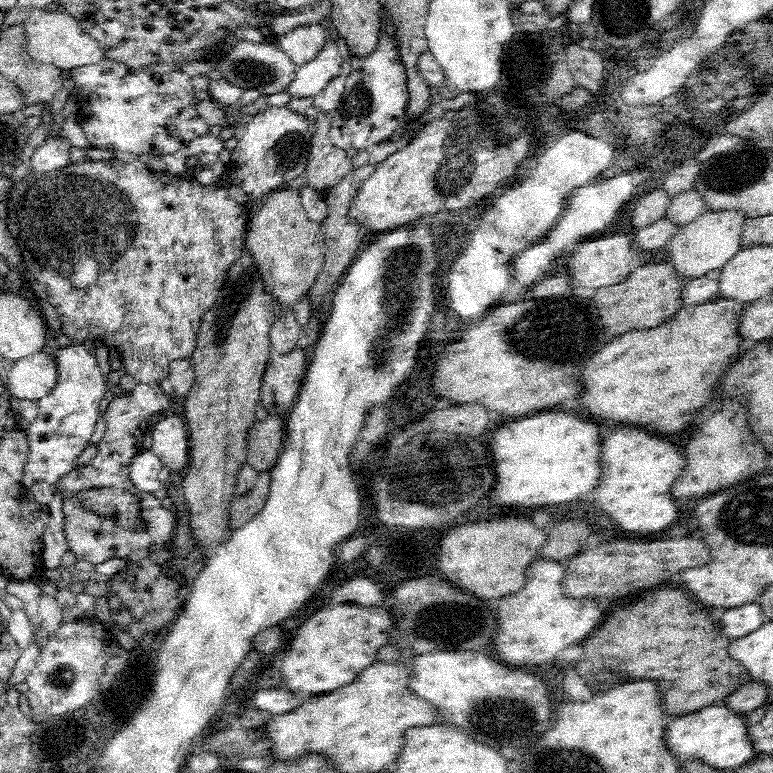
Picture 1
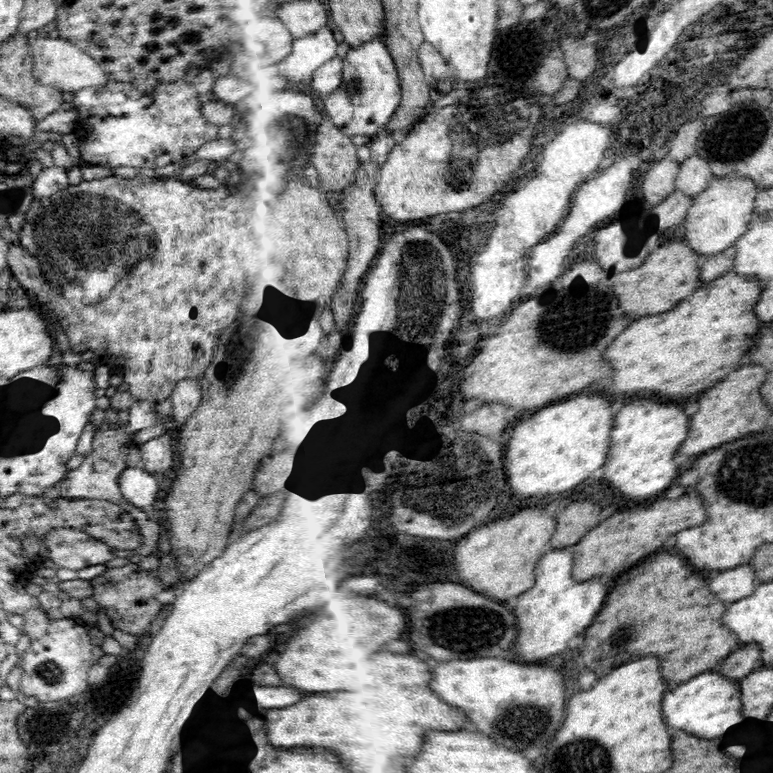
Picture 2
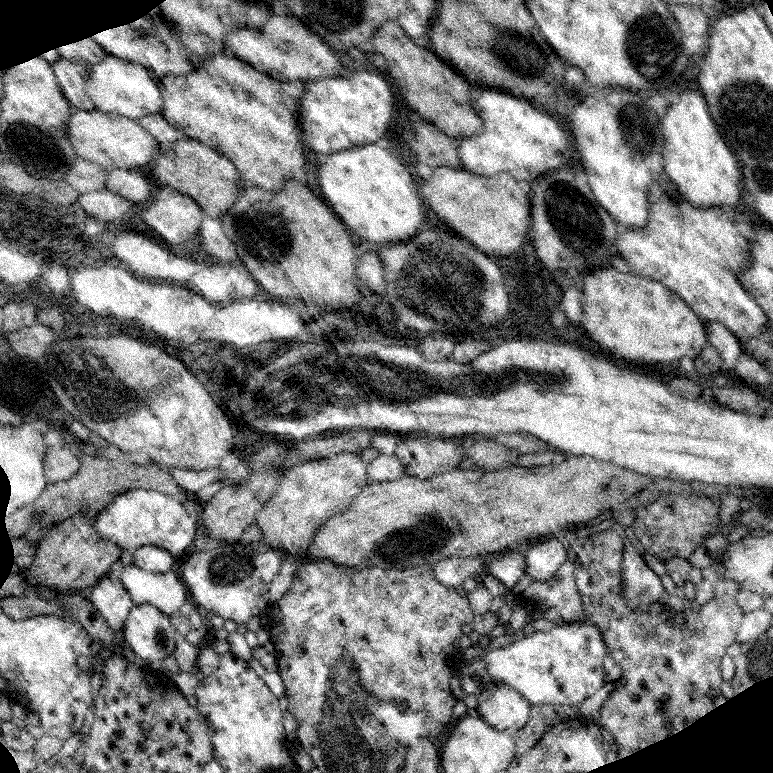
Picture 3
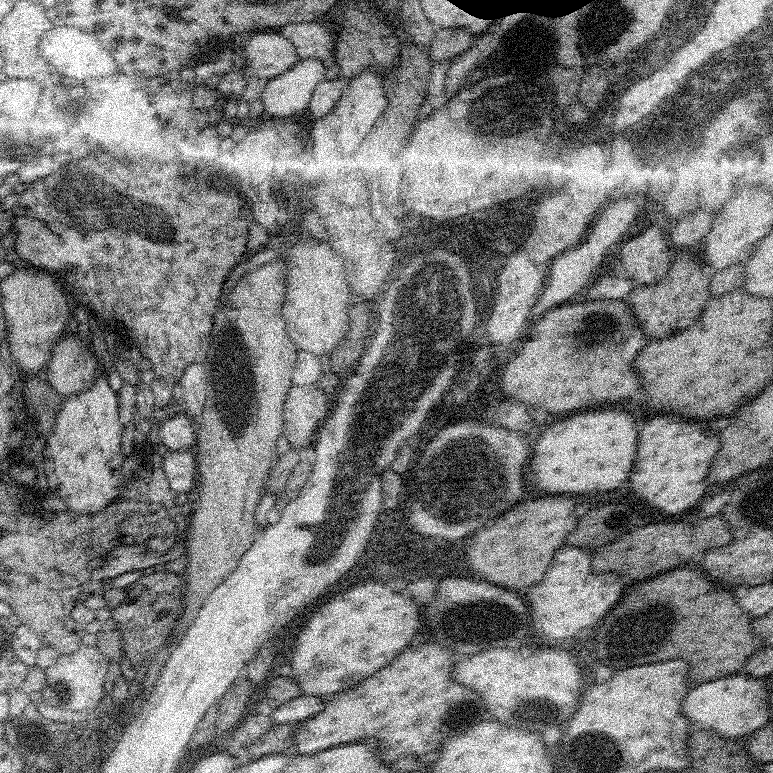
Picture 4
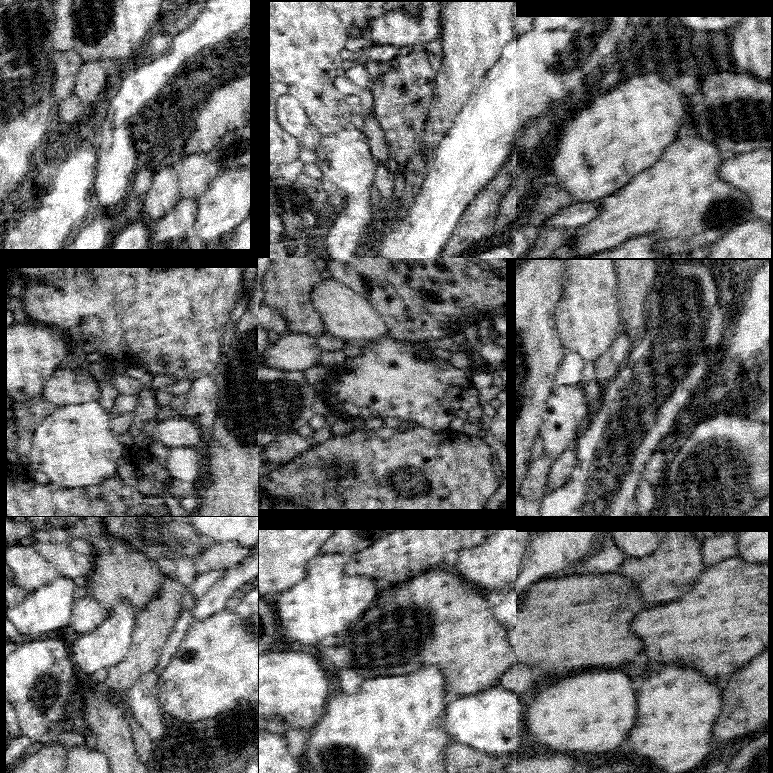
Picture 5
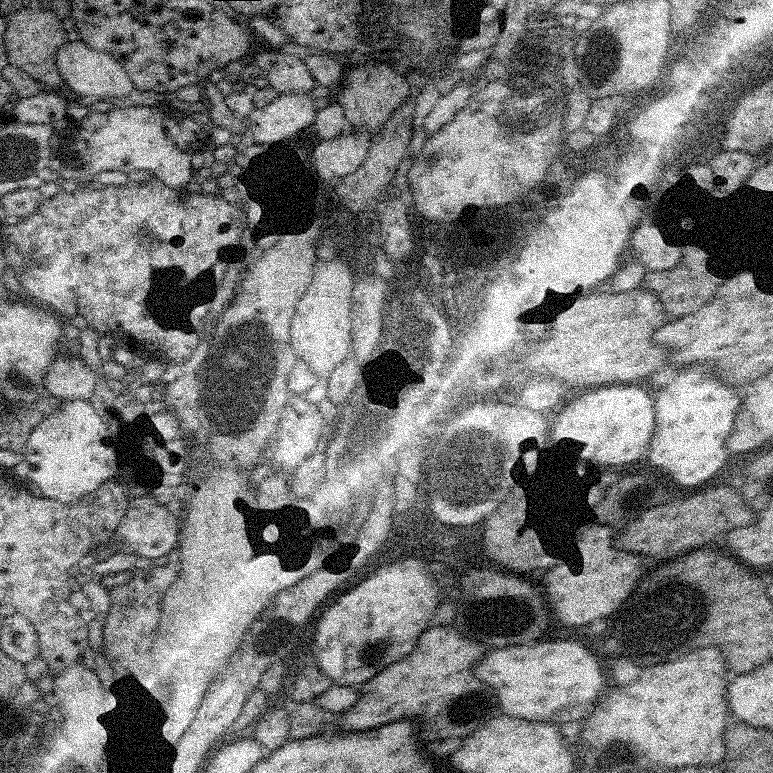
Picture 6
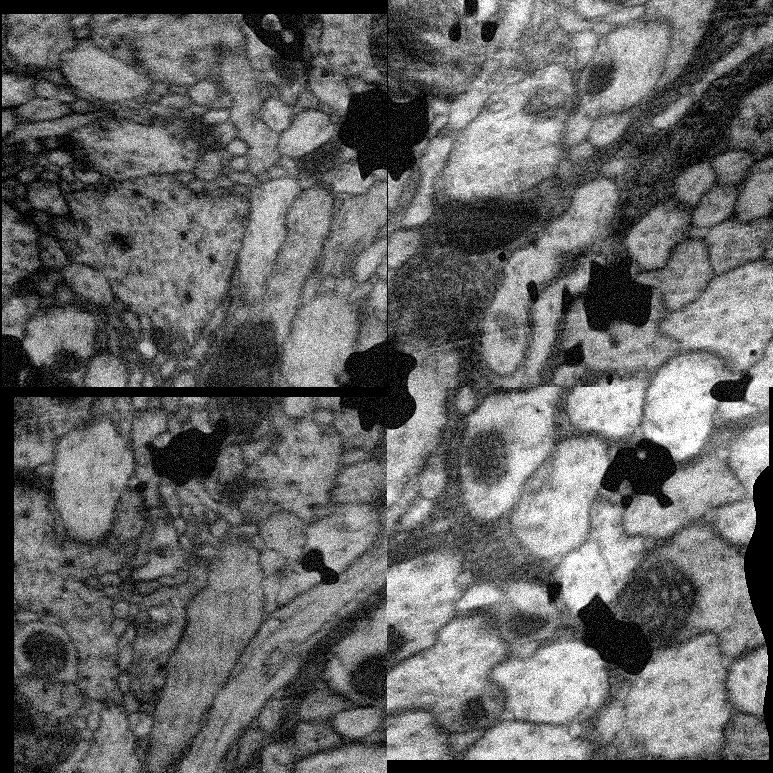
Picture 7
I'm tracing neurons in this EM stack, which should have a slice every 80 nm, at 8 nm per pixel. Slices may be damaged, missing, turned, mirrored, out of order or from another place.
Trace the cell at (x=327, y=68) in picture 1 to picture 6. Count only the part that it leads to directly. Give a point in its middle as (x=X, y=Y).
(x=289, y=115)

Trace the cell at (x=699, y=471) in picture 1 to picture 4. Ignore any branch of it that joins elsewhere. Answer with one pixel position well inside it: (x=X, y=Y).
(x=757, y=434)

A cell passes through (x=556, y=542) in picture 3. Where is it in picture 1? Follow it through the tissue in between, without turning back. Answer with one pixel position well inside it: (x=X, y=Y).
(x=148, y=472)

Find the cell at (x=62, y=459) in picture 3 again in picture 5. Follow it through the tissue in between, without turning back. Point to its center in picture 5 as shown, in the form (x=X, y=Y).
(x=226, y=555)

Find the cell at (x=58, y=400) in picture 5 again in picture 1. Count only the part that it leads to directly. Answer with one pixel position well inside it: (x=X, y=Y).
(x=33, y=376)

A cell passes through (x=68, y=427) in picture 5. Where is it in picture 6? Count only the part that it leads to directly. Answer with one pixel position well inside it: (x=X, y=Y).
(x=71, y=453)

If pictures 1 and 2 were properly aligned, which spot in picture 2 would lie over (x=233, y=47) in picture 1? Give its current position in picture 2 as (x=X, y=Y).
(x=234, y=45)

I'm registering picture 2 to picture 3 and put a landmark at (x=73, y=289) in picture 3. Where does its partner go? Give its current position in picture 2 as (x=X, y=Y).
(x=591, y=126)

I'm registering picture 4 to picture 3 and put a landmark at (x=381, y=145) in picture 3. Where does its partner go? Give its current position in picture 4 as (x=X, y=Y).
(x=614, y=489)

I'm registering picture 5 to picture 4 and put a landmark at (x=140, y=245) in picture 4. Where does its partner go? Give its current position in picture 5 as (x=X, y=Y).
(x=145, y=281)

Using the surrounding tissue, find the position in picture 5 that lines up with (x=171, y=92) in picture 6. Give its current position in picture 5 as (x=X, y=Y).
(x=429, y=341)

